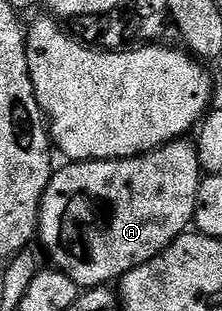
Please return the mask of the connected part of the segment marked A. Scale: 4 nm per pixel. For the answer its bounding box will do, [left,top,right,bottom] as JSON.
[36,137,203,288]

